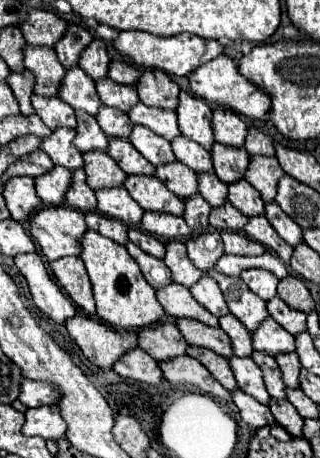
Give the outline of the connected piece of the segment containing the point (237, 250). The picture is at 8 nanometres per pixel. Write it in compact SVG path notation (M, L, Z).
M223 231L221 233L223 243L225 243L225 253L229 255L263 255L267 249L261 247L261 243L245 237L243 233L231 233L231 231Z

